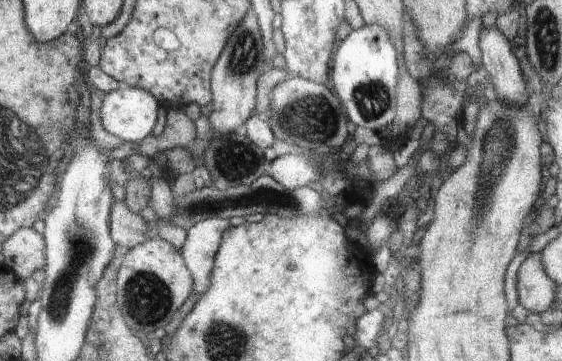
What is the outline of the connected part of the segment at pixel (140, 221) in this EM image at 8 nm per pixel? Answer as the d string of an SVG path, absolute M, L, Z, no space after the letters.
M123 201L114 204L113 237L125 250L146 241L148 227L148 222L139 214L132 214Z

